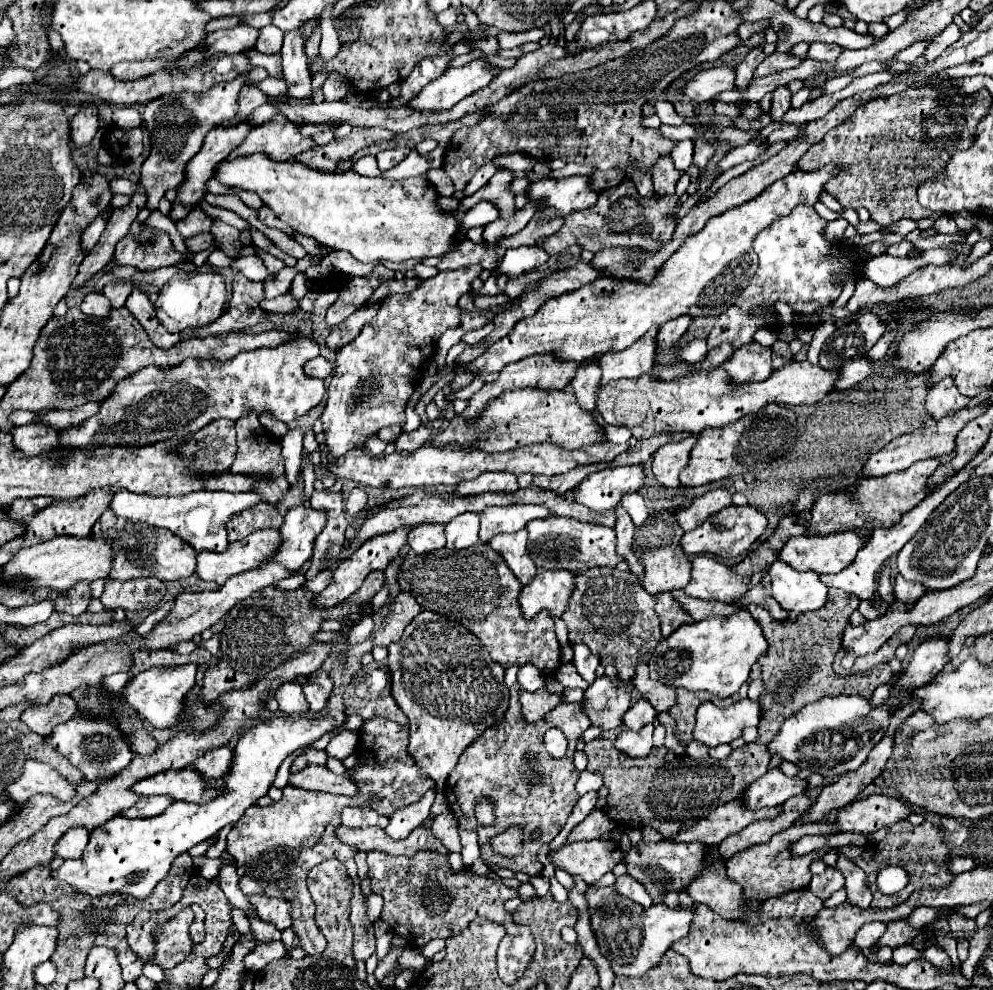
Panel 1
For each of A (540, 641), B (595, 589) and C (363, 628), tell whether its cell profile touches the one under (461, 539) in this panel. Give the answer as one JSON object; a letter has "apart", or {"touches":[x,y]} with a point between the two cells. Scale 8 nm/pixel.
{"A":{"touches":[462,549]},"B":"apart","C":"apart"}

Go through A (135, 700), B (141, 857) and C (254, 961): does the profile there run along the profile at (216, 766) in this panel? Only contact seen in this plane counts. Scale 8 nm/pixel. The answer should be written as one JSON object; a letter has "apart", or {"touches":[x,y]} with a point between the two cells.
{"A":"apart","B":{"touches":[229,767]},"C":"apart"}

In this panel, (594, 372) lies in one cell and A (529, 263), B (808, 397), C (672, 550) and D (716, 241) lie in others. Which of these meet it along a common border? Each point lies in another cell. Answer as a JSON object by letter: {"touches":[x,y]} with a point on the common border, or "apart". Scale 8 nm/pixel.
{"A":"apart","B":{"touches":[595,396]},"C":"apart","D":{"touches":[591,357]}}

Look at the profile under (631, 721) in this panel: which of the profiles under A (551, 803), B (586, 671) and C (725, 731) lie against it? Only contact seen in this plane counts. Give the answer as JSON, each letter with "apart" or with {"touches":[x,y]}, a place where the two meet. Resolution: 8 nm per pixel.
{"A":"apart","B":"apart","C":"apart"}

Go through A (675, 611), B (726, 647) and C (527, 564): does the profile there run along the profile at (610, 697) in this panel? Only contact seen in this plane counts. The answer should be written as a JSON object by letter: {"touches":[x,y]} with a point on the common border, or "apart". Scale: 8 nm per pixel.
{"A":"apart","B":"apart","C":"apart"}

